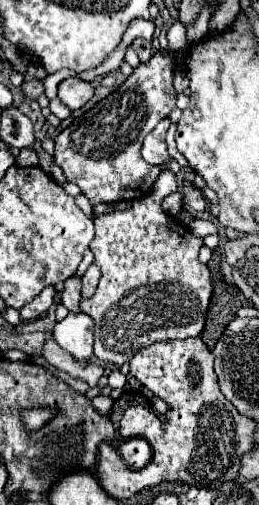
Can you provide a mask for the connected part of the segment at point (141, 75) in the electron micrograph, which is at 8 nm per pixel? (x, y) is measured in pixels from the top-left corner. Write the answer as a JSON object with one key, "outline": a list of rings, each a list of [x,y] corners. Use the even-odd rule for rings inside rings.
{"outline":[[[160,49],[108,97],[76,117],[54,141],[54,161],[62,167],[66,181],[78,185],[90,203],[132,201],[152,191],[162,167],[148,165],[142,155],[144,137],[176,107],[174,93],[174,49]]]}

